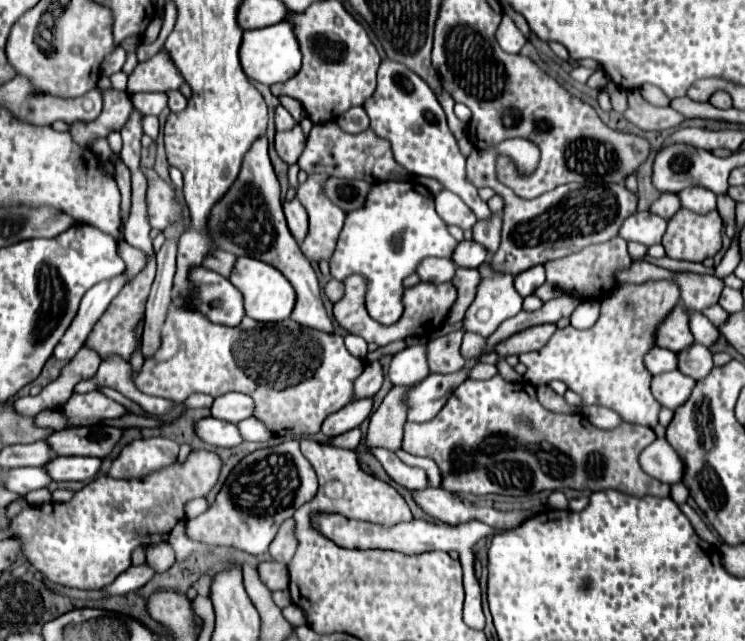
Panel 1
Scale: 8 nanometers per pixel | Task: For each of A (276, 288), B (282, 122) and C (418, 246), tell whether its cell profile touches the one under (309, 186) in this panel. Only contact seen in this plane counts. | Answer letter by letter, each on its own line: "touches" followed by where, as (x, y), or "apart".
A: apart
B: apart
C: touches (337, 237)

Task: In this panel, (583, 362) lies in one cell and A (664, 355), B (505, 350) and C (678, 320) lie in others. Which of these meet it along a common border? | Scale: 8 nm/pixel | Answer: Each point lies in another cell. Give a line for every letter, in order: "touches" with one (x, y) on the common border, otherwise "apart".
A: touches (645, 364)
B: touches (541, 346)
C: touches (662, 321)

